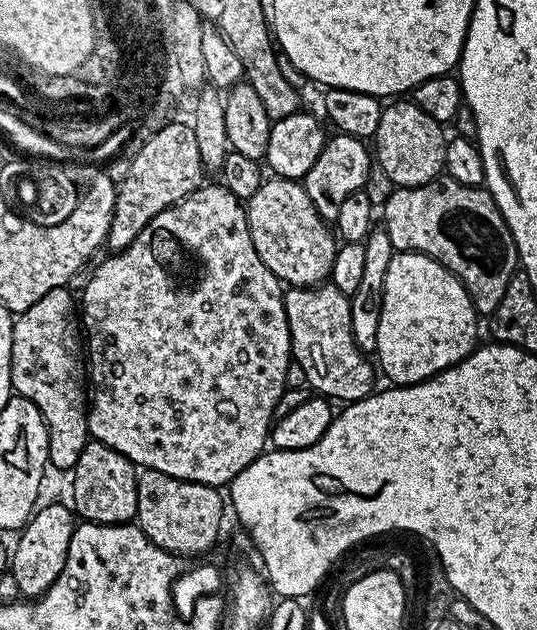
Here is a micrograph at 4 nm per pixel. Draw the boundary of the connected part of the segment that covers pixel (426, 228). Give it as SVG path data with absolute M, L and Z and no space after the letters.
M442 174L418 187L397 187L385 199L383 226L387 237L391 237L394 252L426 255L449 270L465 286L474 309L481 317L491 317L495 309L499 309L499 301L503 301L503 292L507 290L507 281L511 281L513 274L519 270L517 246L511 229L484 186L463 185Z

